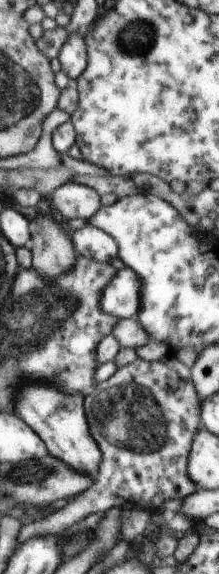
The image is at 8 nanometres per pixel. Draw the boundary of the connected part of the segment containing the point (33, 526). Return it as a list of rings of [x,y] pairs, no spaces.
[[[139,357],[137,361],[120,367],[113,377],[97,383],[93,391],[84,397],[84,403],[91,433],[98,440],[104,453],[104,461],[97,479],[89,489],[75,496],[60,510],[24,525],[17,538],[16,551],[33,538],[61,536],[93,513],[107,512],[113,508],[120,510],[143,508],[154,514],[161,511],[164,503],[171,500],[184,500],[198,490],[196,483],[191,479],[188,461],[195,436],[203,428],[203,400],[200,399],[192,379],[183,379],[176,369],[169,367],[166,361],[150,362]]]

